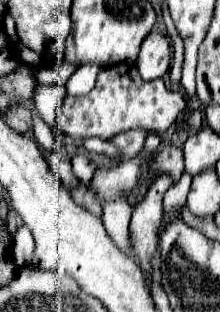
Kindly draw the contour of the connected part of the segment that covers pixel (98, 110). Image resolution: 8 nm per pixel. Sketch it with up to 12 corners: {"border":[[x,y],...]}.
{"border":[[136,64],[98,72],[86,96],[66,96],[56,124],[72,138],[162,134],[202,112]]}

